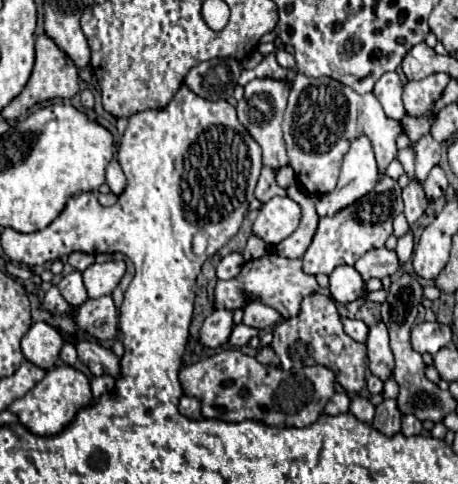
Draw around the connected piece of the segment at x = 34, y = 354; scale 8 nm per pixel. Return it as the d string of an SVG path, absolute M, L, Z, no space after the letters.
M37 322L21 340L21 350L27 362L37 368L51 370L59 360L59 350L63 346L61 334L45 322Z

